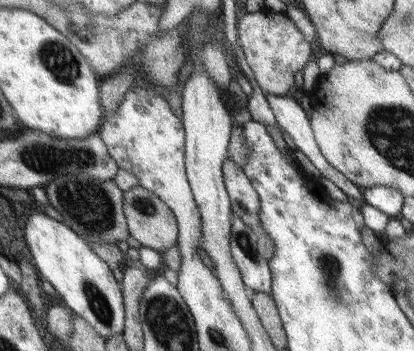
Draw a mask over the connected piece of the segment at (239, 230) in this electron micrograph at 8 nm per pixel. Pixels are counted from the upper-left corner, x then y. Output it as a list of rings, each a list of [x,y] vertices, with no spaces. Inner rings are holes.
[[[233,216],[231,221],[231,245],[229,245],[229,252],[233,254],[233,262],[240,269],[241,278],[244,279],[244,285],[249,289],[250,293],[265,293],[265,295],[271,296],[271,263],[269,263],[268,259],[261,258],[258,249],[259,234],[258,231],[245,225],[241,221],[241,218]]]

